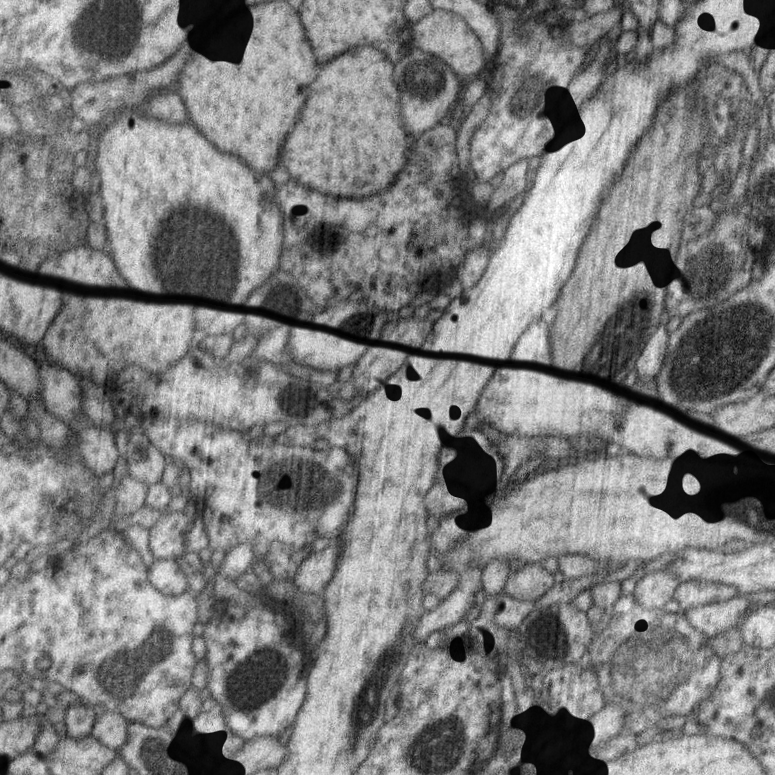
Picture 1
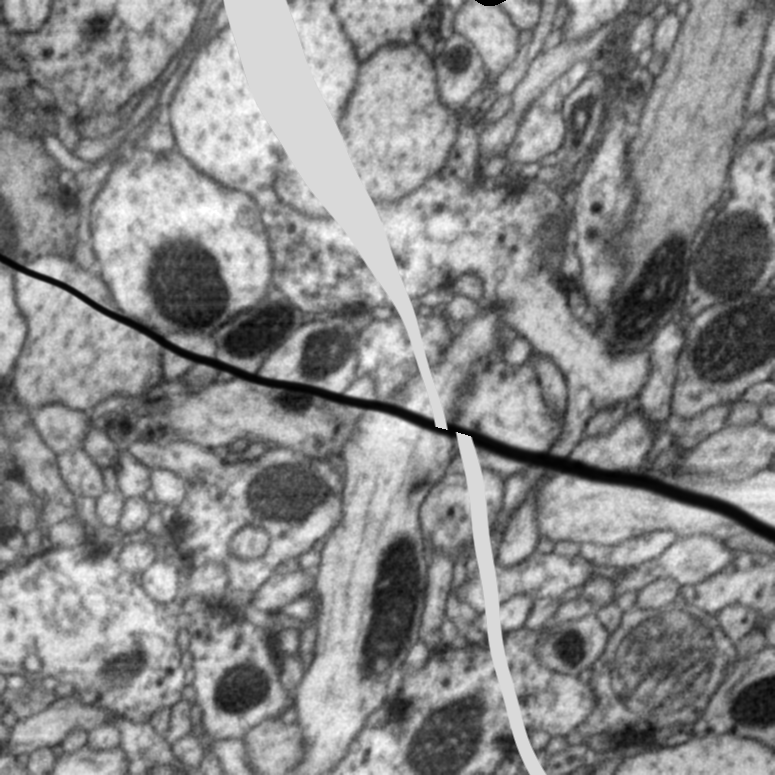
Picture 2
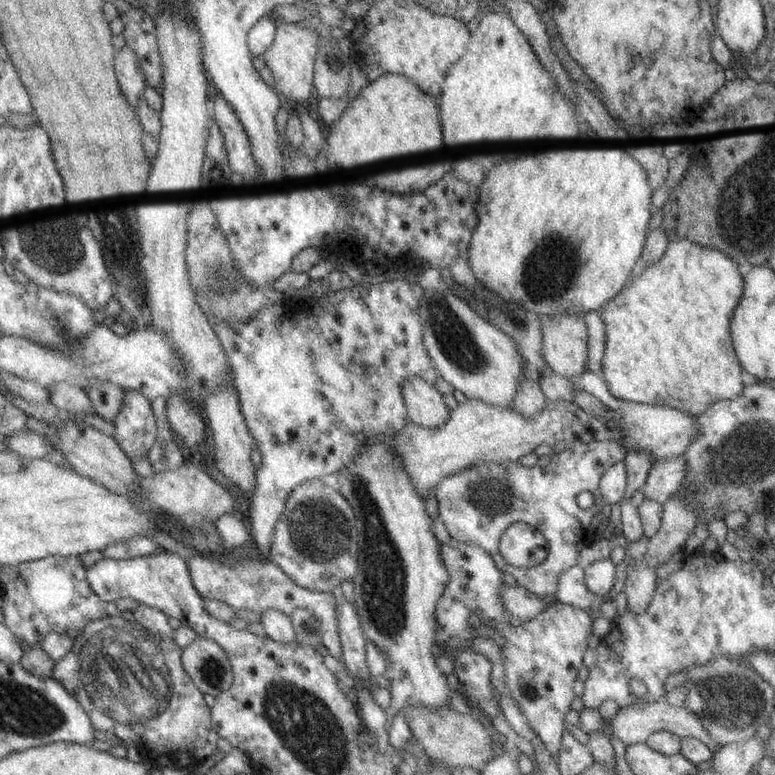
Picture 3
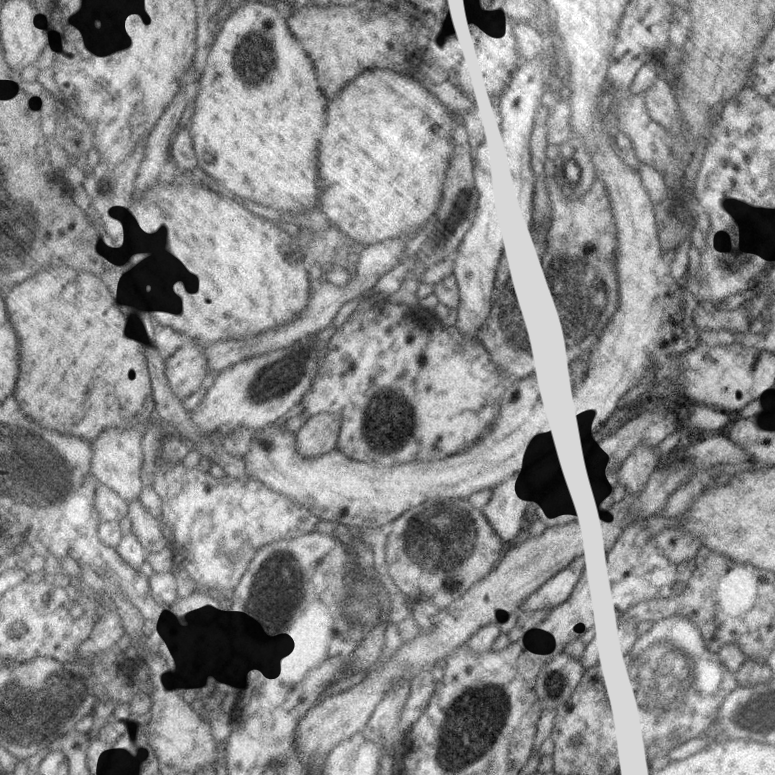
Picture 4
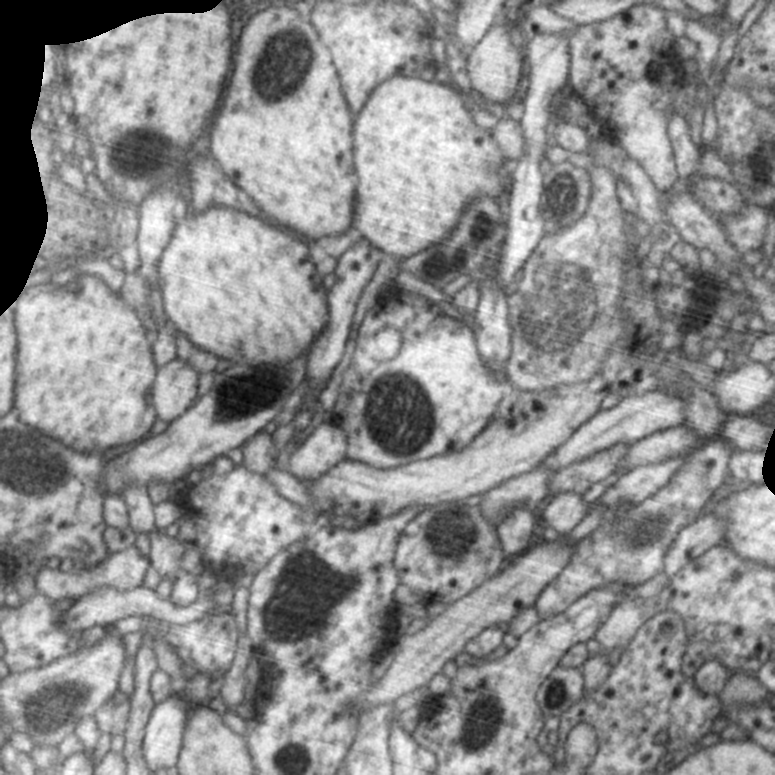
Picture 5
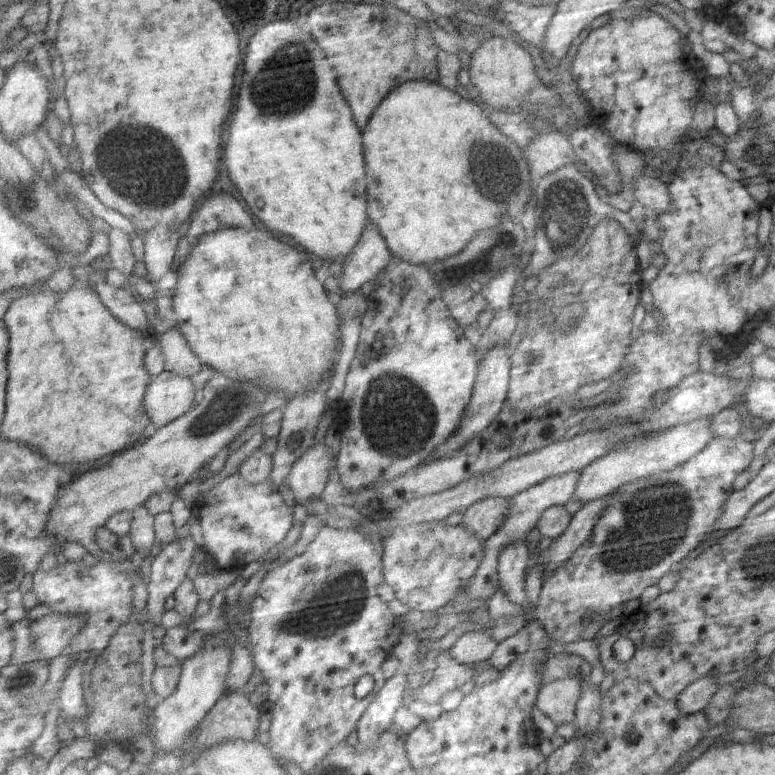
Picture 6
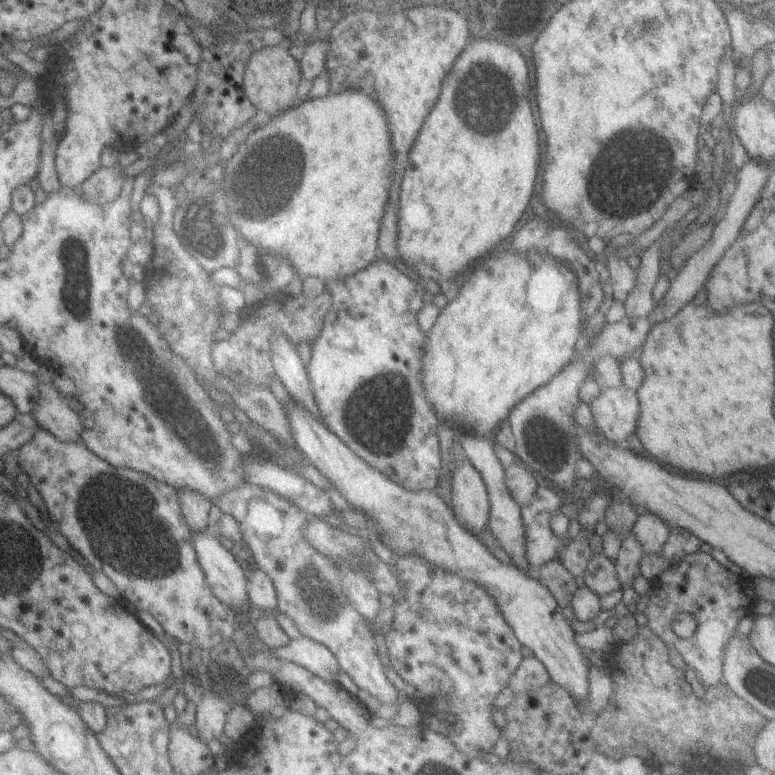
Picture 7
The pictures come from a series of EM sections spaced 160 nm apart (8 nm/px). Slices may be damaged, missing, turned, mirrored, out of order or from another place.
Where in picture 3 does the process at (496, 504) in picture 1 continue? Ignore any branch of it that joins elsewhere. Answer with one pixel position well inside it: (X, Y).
(2, 510)

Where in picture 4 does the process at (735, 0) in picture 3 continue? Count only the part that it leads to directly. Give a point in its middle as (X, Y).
(25, 34)

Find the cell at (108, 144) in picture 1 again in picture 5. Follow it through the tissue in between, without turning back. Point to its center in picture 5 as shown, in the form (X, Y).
(240, 289)

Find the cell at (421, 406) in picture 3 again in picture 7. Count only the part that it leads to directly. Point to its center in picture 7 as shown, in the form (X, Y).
(468, 500)

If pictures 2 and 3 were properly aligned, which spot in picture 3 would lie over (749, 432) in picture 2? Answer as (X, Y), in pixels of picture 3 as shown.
(38, 414)

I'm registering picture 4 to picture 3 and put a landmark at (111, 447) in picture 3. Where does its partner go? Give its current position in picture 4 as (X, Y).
(670, 453)

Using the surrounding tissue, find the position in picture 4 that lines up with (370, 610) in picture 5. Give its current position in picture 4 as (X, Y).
(354, 614)

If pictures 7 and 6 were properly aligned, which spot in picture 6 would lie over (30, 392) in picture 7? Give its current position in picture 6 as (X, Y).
(744, 392)

